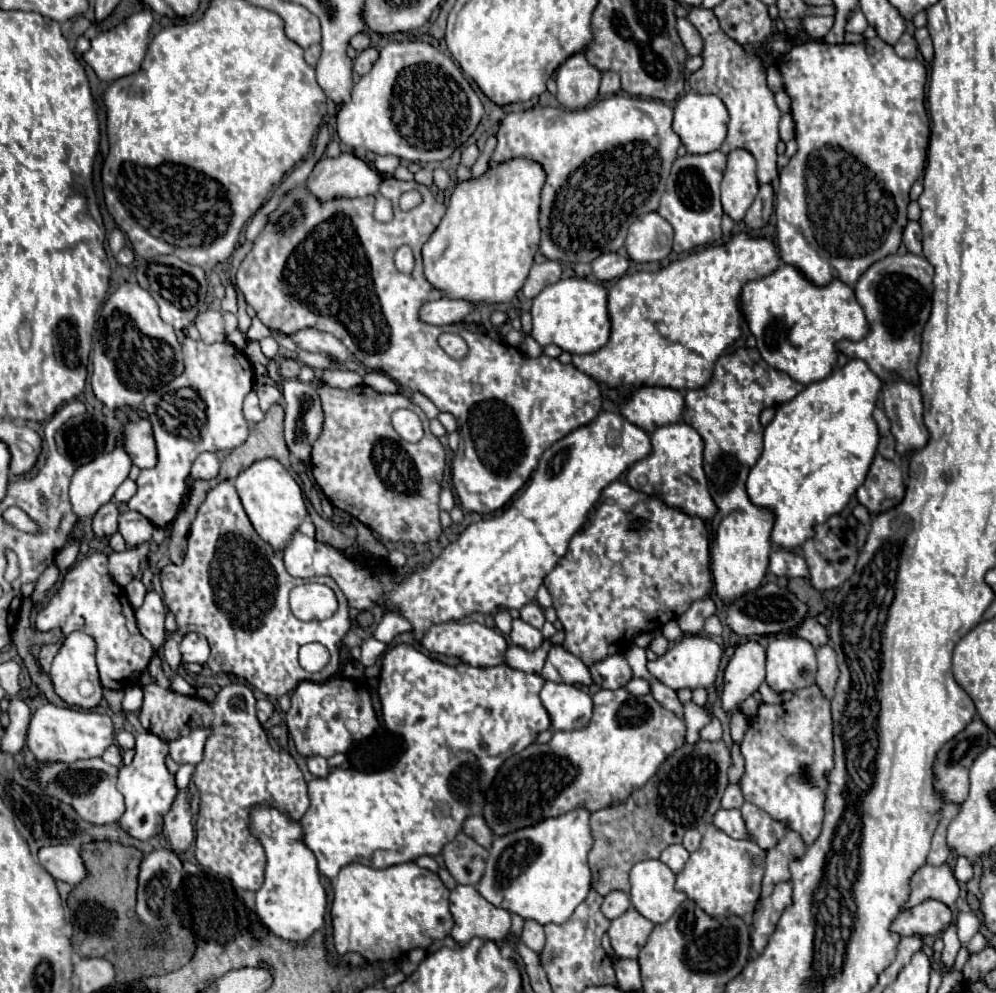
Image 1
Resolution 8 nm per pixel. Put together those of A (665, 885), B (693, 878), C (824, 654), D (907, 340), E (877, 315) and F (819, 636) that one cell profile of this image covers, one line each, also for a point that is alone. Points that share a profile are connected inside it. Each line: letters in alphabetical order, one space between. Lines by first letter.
A
B
C
D E
F

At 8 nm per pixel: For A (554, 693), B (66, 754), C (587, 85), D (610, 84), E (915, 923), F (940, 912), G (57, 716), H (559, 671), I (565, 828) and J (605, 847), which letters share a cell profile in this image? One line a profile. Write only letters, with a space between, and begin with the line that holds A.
A
B G
C
D
E F
H
I
J

